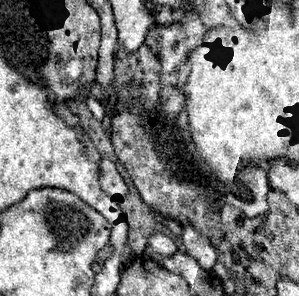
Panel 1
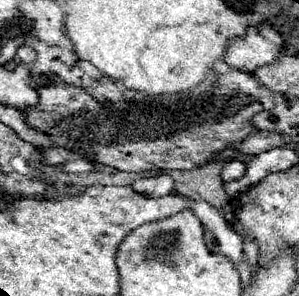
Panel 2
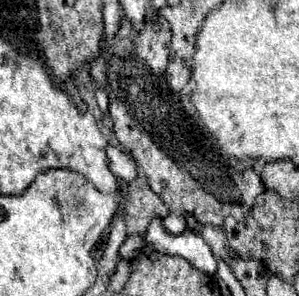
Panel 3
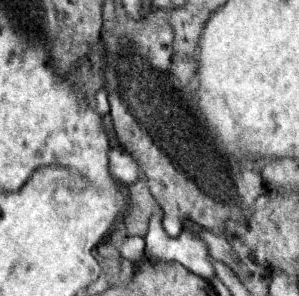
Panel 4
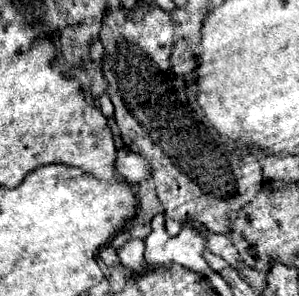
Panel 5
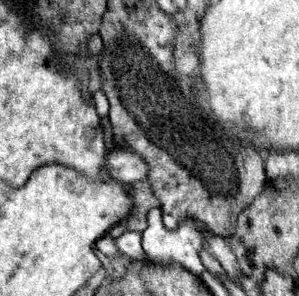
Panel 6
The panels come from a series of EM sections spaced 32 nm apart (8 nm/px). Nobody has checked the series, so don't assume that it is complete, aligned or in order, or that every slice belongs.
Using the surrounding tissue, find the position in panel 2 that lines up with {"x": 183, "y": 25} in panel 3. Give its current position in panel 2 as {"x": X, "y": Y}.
{"x": 59, "y": 57}

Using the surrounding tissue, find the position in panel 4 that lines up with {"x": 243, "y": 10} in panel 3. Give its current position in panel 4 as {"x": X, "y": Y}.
{"x": 247, "y": 9}

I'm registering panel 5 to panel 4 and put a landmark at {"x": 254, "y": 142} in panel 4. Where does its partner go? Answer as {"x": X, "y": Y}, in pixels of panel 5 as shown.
{"x": 256, "y": 145}

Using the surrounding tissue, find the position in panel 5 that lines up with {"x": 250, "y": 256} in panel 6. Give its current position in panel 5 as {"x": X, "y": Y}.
{"x": 253, "y": 248}

